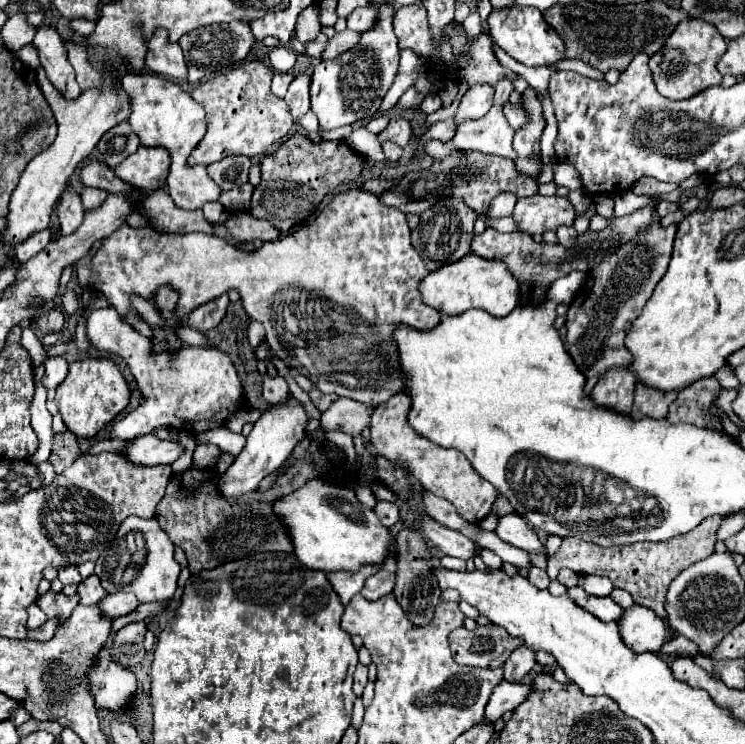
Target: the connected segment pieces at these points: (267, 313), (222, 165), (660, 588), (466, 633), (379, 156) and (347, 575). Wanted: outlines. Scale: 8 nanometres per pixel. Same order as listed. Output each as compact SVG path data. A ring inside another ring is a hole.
M358 188L342 190L306 228L300 228L286 238L264 242L256 252L238 250L218 236L166 234L154 228L132 228L122 224L112 236L96 242L92 252L78 262L80 286L100 290L118 314L132 310L132 294L150 300L162 284L170 284L180 292L180 318L186 318L194 308L218 298L230 288L236 288L244 300L248 316L264 324L266 340L276 358L286 362L296 374L306 376L320 392L334 392L364 404L386 402L386 398L402 390L394 342L390 338L394 324L404 322L418 330L428 330L442 318L442 314L426 306L418 294L418 282L426 274L428 270L420 254L410 244L406 216L384 206L374 194Z
M226 156L220 162L214 162L206 168L208 168L210 178L222 190L232 190L236 186L242 186L248 180L250 158L248 156Z
M710 516L704 518L694 532L690 534L680 534L676 540L666 540L666 542L636 542L636 544L624 544L624 546L610 546L610 548L600 548L592 542L584 542L580 538L564 538L560 550L548 558L548 576L554 580L560 568L570 568L576 574L596 574L596 576L606 576L612 580L616 588L622 588L630 592L636 604L642 604L650 610L654 610L664 622L666 622L666 632L670 638L676 638L674 628L670 626L666 618L666 592L670 582L688 566L692 566L698 560L708 558L714 552L716 544L716 532L720 524L724 522L724 516Z
M498 624L476 626L476 630L456 628L450 634L452 656L458 664L466 666L498 668L510 658L518 644L522 644L522 638L512 638Z
M363 126L354 130L350 136L348 136L346 142L350 142L350 146L354 146L354 150L358 150L362 156L368 156L368 158L377 162L384 163L386 161L377 135L371 133Z
M368 564L356 572L330 572L330 574L326 574L326 578L332 584L334 592L340 596L340 602L346 606L350 602L350 598L356 596L364 588L366 580L370 576L374 576L378 570L380 570L378 566Z

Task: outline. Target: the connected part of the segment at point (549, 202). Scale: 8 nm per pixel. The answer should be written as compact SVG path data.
M534 194L528 198L518 198L514 208L514 222L518 230L528 234L542 234L546 230L556 230L556 226L572 226L576 214L568 198Z

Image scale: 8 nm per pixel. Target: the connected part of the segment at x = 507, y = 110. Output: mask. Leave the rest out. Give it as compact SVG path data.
M506 104L504 106L504 116L508 120L508 124L514 128L514 130L520 130L522 126L528 124L528 112L522 108L522 106L514 106L514 104Z

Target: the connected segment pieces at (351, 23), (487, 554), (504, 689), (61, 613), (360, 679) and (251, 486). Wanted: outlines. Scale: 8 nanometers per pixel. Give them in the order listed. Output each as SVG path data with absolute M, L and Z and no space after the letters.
M362 6L356 12L352 12L346 20L350 30L356 30L356 32L370 30L370 26L374 26L374 10L370 10L368 6Z
M483 549L480 553L481 559L492 569L502 568L503 561L493 551L489 549Z
M502 682L502 686L498 686L498 690L494 690L494 694L490 696L482 722L496 722L504 712L514 710L518 704L522 704L526 700L530 686L532 686L532 682L528 682L528 684Z
M48 590L46 594L42 594L36 600L36 604L46 612L46 616L58 616L60 622L62 622L64 618L68 618L72 614L74 606L78 604L78 596L76 594L74 596L66 596L62 592Z
M358 664L358 666L356 666L356 672L354 672L354 694L356 694L356 696L362 694L366 682L368 682L368 668L362 666L362 664Z
M290 398L286 406L274 406L272 410L264 412L260 420L254 424L254 430L250 432L244 450L234 458L232 466L218 478L218 492L222 494L222 498L238 500L240 496L254 492L264 476L278 470L288 460L292 448L304 438L306 422L308 416L304 408L298 404L298 400L294 398Z

